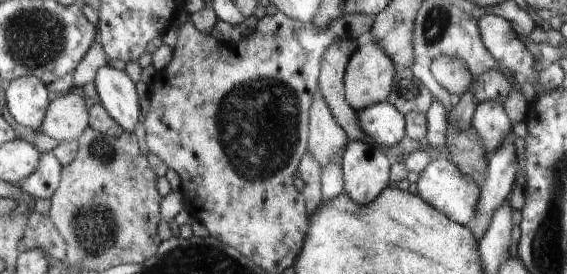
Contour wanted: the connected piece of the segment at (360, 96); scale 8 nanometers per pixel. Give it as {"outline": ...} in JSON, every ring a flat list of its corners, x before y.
{"outline":[[365,38,362,47,350,60,348,71,345,72,345,96,359,114,362,109,370,108,372,105,386,102,389,99,396,75,395,65,390,55,382,51,382,47,378,47,371,38]]}

